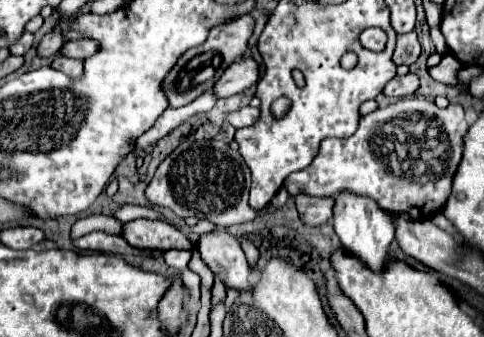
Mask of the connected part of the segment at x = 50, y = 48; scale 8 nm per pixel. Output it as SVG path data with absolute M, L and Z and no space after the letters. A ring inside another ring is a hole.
M55 25L51 33L47 33L41 43L39 43L39 55L41 57L49 57L49 55L55 55L61 47L63 47L65 39L63 39L63 29L61 25Z

